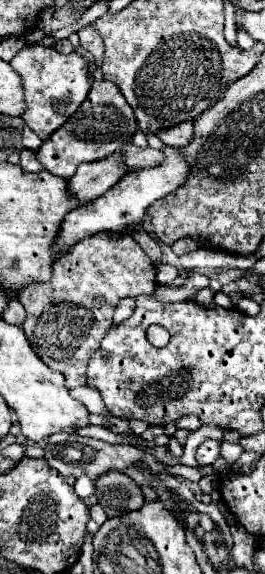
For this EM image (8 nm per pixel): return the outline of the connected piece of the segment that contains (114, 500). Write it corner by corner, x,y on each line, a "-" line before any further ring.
108,472
108,476
96,480
96,486
98,502
110,518
138,510
144,504
140,486
120,472

